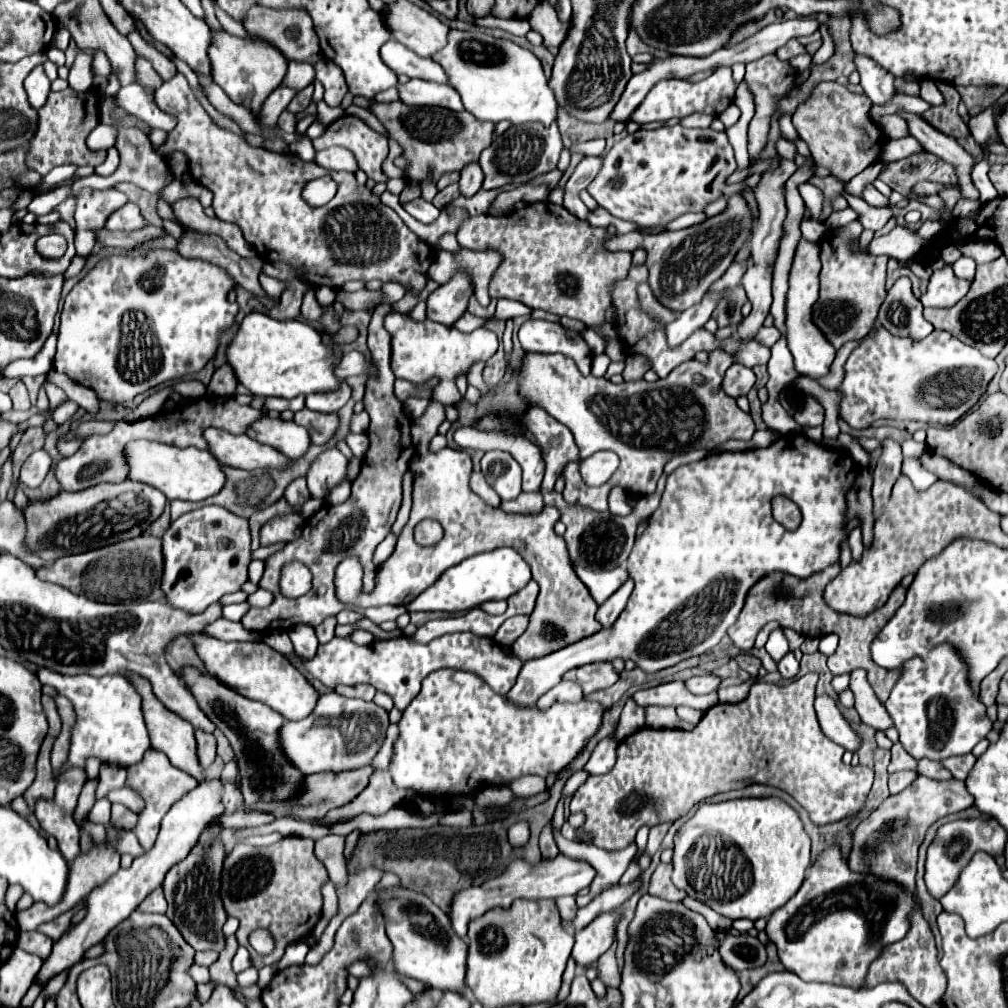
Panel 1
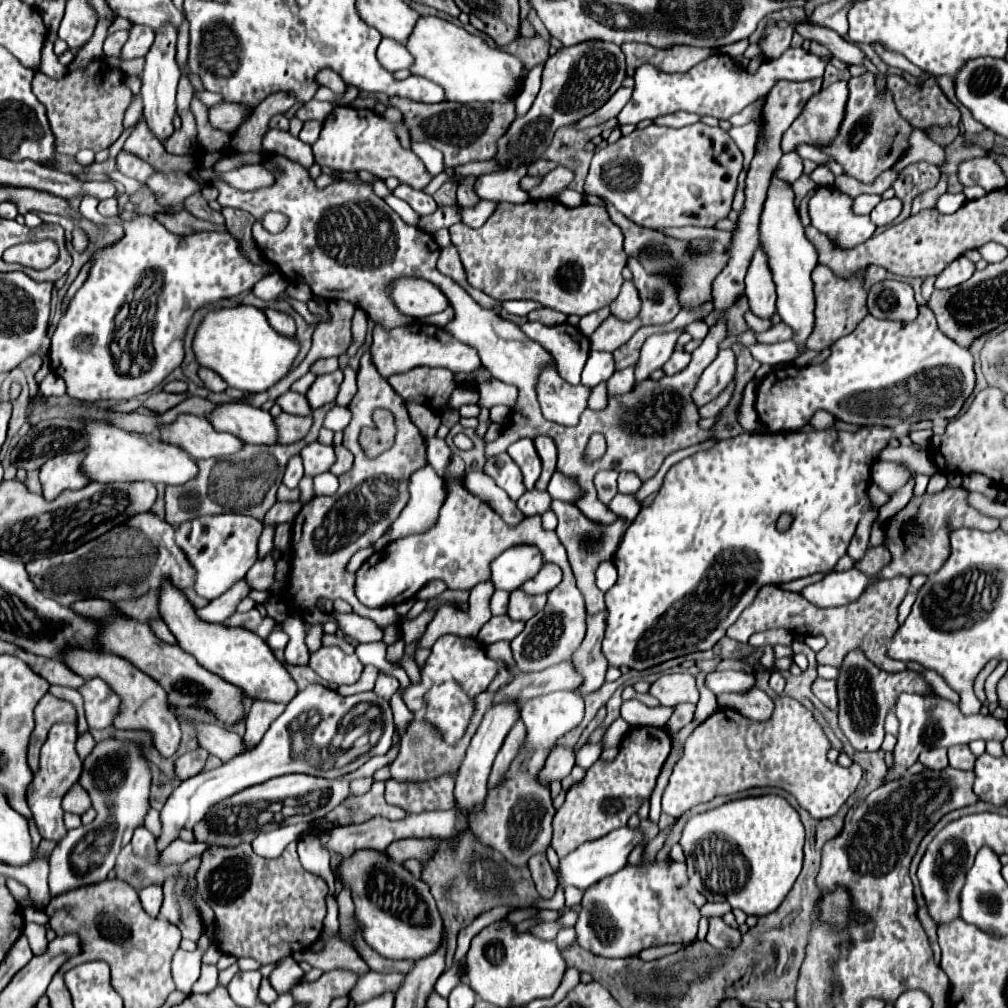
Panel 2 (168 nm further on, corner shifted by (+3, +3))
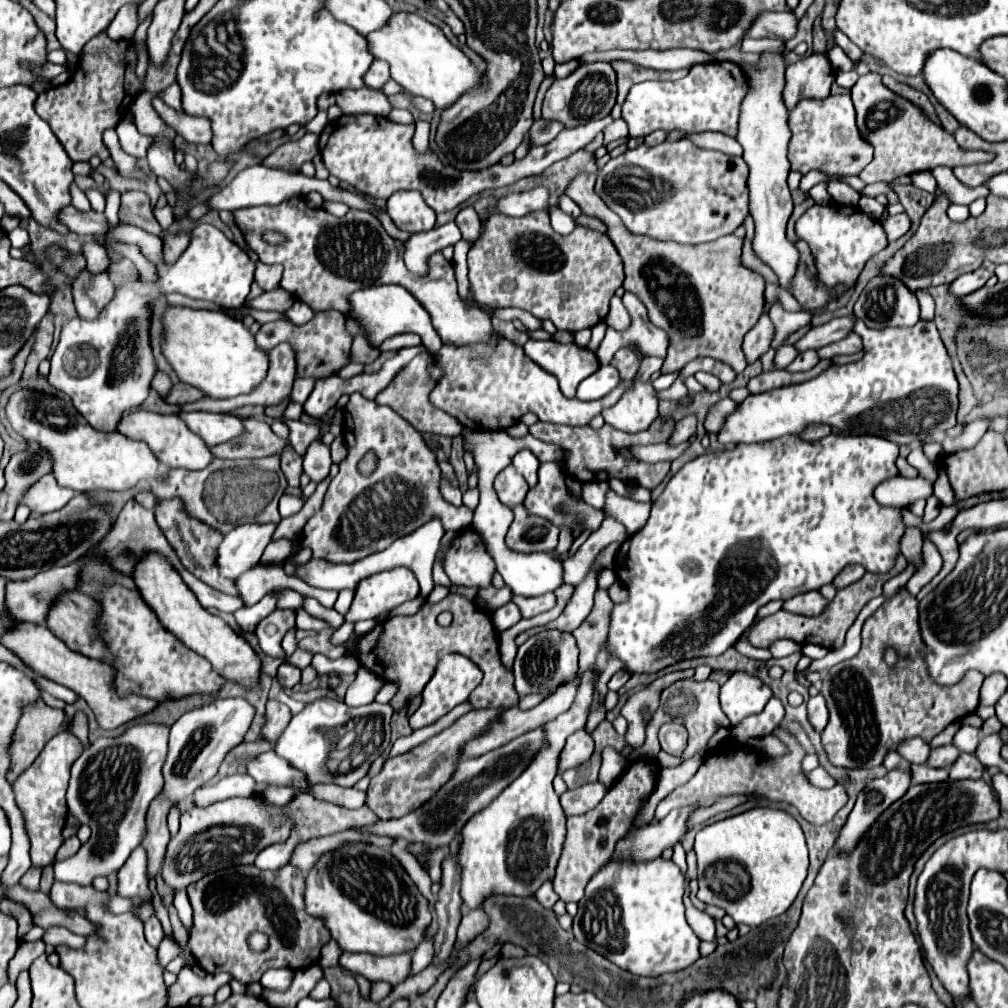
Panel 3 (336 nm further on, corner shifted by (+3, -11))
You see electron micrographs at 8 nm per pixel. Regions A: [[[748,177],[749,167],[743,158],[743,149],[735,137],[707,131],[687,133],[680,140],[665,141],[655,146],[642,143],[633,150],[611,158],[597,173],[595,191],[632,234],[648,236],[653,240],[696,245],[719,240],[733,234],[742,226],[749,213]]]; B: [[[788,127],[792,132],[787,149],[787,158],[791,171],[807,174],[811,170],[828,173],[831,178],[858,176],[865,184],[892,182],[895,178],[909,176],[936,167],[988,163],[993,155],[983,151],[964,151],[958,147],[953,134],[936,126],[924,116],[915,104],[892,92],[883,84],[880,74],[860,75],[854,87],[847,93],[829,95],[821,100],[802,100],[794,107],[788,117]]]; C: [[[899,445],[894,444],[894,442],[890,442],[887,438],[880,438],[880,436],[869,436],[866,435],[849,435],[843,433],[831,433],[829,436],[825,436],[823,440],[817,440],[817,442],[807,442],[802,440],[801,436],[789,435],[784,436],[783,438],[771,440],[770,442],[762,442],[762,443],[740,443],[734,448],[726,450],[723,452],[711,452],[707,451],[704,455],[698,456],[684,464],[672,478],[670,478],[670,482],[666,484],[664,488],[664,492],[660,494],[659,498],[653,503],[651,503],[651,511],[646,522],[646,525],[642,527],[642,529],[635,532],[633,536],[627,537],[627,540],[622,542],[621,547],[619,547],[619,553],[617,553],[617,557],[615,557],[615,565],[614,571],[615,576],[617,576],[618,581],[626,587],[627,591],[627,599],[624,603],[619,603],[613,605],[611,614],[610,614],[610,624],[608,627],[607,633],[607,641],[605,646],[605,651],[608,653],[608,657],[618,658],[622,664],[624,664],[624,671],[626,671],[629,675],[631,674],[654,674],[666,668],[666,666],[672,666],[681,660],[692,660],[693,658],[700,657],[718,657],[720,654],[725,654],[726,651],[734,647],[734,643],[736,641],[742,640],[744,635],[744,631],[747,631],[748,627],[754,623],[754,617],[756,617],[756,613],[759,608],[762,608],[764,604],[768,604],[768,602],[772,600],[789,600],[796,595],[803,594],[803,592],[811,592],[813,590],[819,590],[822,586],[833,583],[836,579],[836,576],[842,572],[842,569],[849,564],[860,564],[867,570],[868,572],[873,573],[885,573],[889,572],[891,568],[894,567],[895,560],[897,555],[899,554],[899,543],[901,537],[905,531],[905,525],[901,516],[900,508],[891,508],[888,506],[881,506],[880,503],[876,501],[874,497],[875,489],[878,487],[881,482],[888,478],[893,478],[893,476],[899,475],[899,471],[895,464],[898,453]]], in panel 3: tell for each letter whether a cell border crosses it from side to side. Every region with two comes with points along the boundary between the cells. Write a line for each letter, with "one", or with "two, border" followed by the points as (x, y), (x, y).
A: two, border (686, 138), (700, 147), (718, 149), (732, 155), (742, 155)
B: two, border (848, 91), (859, 135), (872, 149), (871, 159), (858, 175)
C: one

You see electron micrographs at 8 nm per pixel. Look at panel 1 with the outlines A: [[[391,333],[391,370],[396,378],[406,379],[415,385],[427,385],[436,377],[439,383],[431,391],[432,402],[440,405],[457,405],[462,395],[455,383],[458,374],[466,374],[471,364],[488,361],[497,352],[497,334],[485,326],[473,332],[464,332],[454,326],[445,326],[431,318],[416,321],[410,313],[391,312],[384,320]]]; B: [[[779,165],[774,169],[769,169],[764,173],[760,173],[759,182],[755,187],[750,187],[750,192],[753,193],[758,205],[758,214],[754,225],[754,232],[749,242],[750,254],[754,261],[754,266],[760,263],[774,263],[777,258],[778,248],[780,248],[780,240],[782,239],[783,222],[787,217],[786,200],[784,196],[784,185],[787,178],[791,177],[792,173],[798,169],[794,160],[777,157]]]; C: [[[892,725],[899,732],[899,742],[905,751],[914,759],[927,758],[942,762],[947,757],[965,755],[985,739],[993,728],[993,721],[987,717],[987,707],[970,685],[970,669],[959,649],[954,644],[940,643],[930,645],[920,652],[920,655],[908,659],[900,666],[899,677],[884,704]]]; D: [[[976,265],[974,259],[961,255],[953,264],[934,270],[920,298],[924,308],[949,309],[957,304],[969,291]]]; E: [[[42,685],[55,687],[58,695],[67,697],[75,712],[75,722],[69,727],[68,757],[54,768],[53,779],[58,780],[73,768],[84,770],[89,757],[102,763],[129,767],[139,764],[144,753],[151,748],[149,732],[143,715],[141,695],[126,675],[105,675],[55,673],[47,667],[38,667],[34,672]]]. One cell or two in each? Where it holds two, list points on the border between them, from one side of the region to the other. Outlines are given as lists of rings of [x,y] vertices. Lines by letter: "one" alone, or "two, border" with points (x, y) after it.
A: one
B: one
C: one
D: two, border (951, 264), (950, 267), (957, 277), (970, 282)
E: one

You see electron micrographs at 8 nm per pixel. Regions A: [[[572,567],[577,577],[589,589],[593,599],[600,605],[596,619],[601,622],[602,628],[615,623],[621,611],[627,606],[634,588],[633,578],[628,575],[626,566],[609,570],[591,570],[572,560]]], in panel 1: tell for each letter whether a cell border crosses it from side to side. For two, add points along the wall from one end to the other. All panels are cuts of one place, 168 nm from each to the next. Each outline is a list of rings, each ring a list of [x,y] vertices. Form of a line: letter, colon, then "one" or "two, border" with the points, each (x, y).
A: two, border (629, 577), (614, 591), (600, 606)

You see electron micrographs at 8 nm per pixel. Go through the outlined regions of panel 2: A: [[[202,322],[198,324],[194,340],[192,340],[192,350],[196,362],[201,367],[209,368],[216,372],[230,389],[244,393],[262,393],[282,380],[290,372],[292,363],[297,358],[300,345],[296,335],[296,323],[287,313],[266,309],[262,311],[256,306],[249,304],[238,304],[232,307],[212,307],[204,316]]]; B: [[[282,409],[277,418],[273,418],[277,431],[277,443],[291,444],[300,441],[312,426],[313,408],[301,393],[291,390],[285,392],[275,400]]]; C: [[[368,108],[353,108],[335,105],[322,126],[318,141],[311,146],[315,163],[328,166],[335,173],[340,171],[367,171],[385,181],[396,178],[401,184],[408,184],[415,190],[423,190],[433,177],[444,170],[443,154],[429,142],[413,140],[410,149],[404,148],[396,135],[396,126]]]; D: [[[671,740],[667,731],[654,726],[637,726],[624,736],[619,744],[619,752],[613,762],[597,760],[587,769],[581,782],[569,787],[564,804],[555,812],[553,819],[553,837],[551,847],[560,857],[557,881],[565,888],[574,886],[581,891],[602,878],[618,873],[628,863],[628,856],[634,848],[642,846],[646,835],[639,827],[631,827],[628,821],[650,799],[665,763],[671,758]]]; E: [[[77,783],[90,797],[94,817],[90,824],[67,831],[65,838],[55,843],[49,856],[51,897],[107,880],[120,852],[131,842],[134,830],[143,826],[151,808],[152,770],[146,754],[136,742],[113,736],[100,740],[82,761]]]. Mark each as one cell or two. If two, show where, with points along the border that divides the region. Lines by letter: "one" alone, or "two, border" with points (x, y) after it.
A: two, border (265, 311), (265, 318), (278, 333), (287, 337), (294, 337)
B: two, border (282, 412), (294, 415), (311, 415)
C: two, border (408, 149), (423, 163), (423, 166), (432, 177)
D: two, border (627, 825), (613, 829), (602, 837), (581, 843), (560, 859)
E: one

